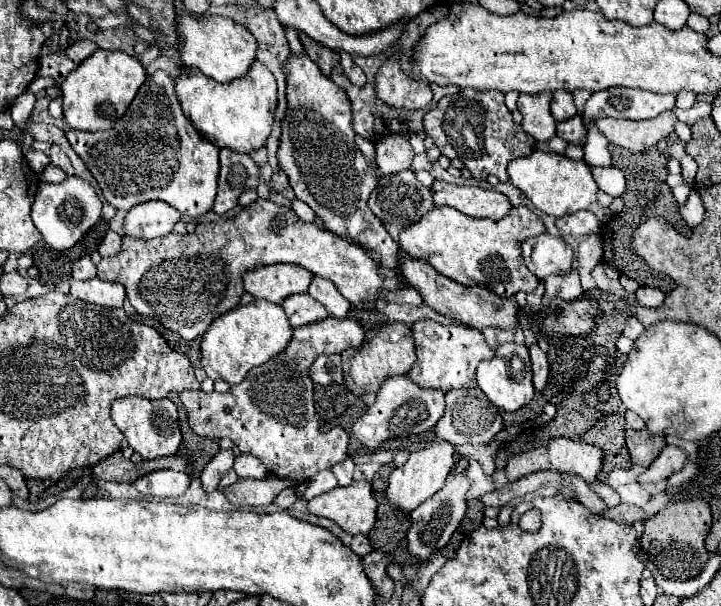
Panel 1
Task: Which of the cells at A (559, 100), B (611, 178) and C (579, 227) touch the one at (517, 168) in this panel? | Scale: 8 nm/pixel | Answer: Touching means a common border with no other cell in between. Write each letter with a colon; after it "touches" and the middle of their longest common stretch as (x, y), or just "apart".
A: apart
B: touches (594, 178)
C: touches (575, 212)

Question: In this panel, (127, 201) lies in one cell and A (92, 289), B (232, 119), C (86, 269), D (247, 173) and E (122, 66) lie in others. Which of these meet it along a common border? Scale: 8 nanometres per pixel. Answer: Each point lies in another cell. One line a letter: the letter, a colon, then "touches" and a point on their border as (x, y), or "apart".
A: apart
B: touches (190, 120)
C: apart
D: touches (217, 178)
E: touches (117, 119)

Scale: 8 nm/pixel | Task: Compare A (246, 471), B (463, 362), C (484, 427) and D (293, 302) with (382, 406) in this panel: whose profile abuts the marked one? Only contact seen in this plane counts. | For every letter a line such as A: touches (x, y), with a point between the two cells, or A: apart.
A: apart
B: touches (424, 387)
C: touches (444, 412)
D: apart

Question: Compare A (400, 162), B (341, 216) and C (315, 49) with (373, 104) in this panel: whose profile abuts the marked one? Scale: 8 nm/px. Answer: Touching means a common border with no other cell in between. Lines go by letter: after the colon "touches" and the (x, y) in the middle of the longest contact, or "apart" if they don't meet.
A: touches (391, 134)
B: touches (348, 101)
C: touches (332, 69)

